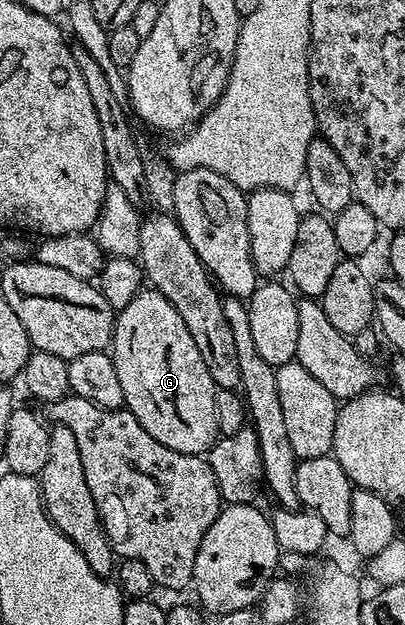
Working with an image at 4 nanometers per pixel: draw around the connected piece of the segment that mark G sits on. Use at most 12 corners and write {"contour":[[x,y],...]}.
{"contour":[[142,290],[116,313],[124,407],[208,453],[219,389],[183,318]]}

